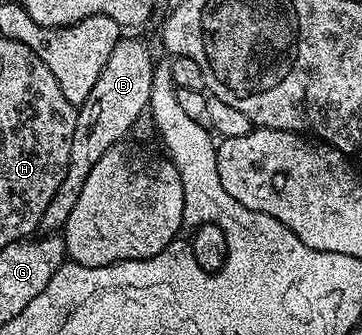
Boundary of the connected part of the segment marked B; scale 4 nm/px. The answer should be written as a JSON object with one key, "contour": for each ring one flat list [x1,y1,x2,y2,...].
{"contour":[[120,38,113,53,109,53,109,61,105,61,105,69,101,69,101,77,97,77,97,85,93,85,93,93,78,104,71,164,65,173,65,181,61,181,61,189,57,189,53,201,49,201,49,209,45,209,43,214,41,227,44,232,55,233,62,228,69,213,73,213,73,205,77,205,77,197,81,197,81,185,85,185,89,169,105,157,110,147,123,141,127,134,132,134,136,121,148,110,156,74,150,49,139,39]]}

